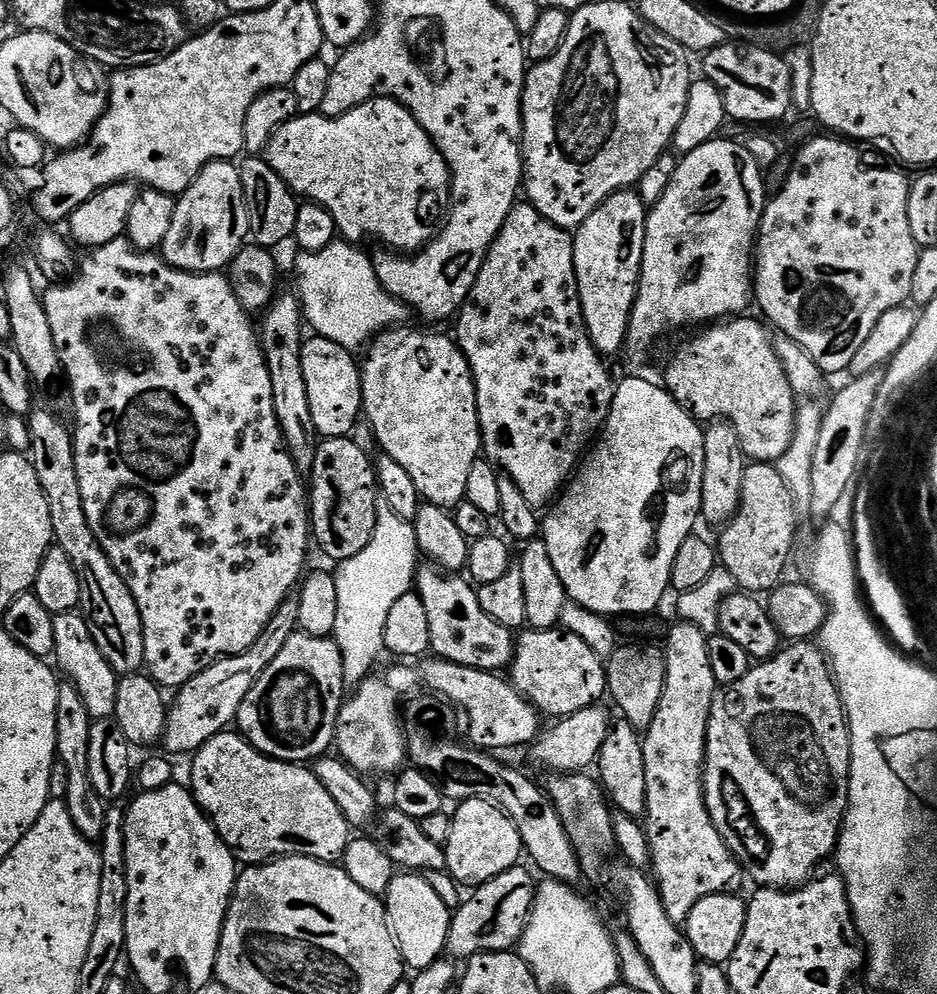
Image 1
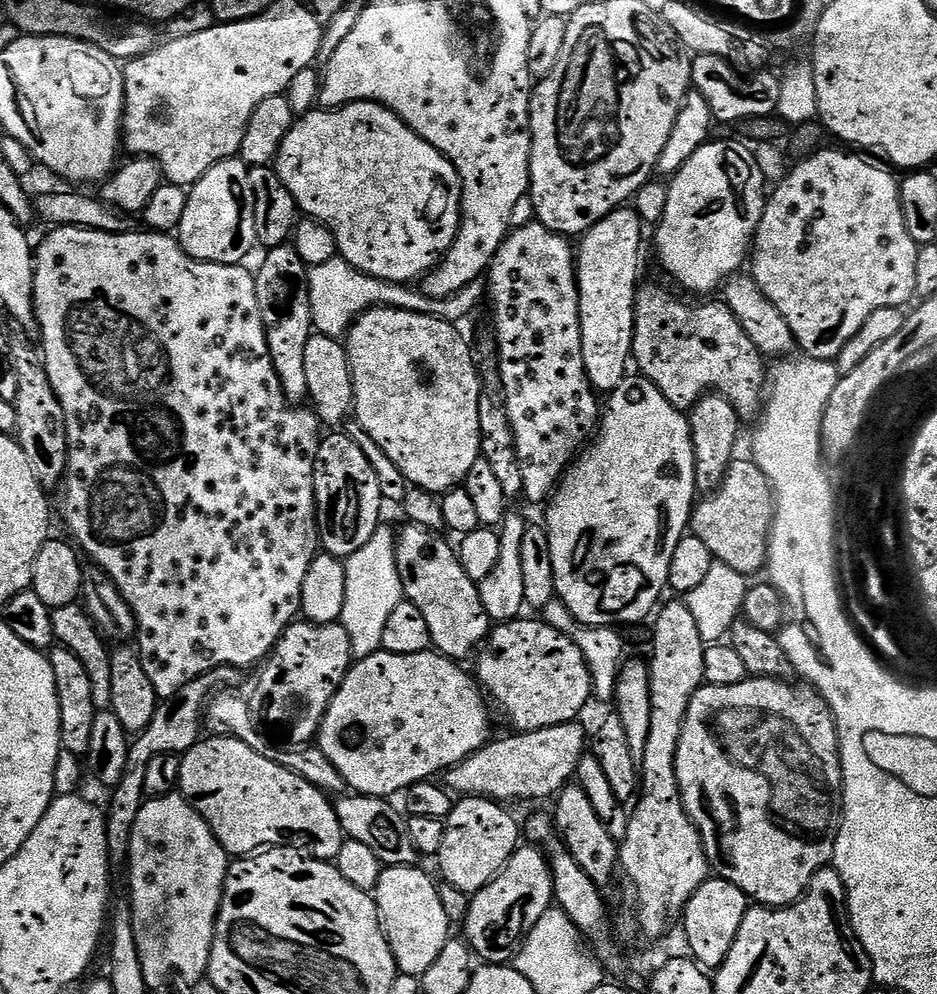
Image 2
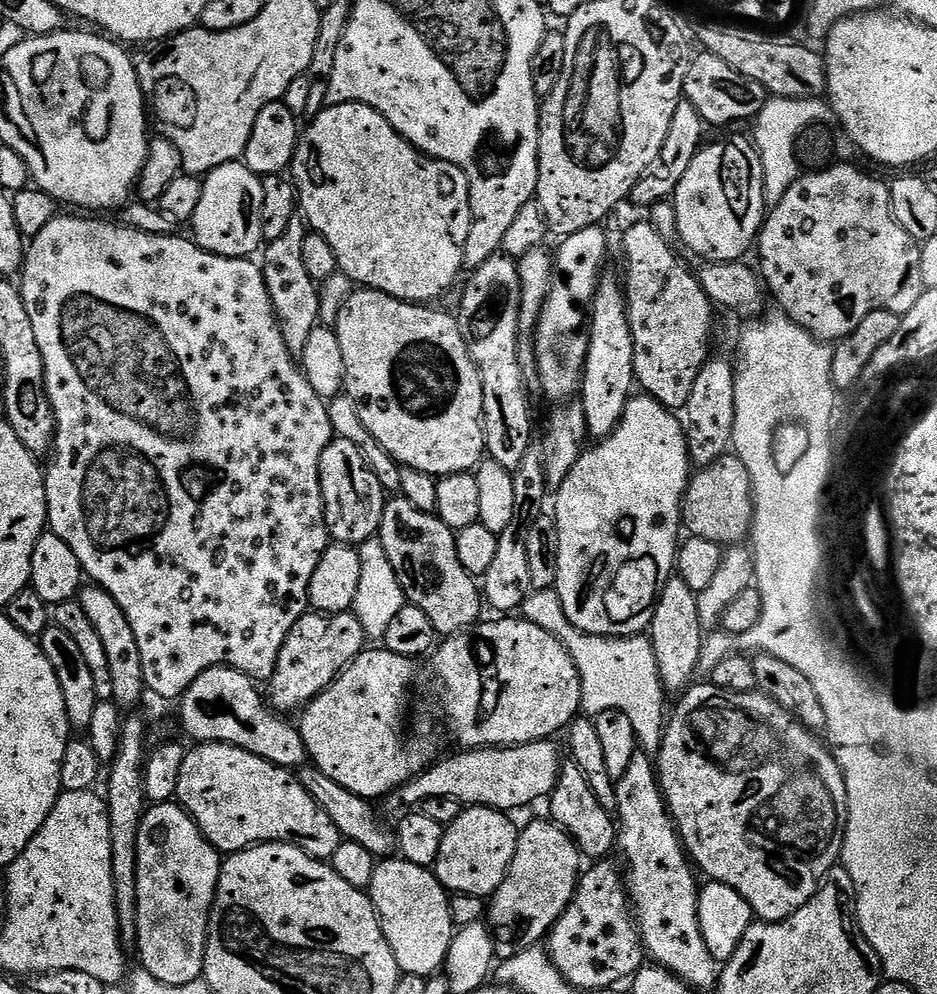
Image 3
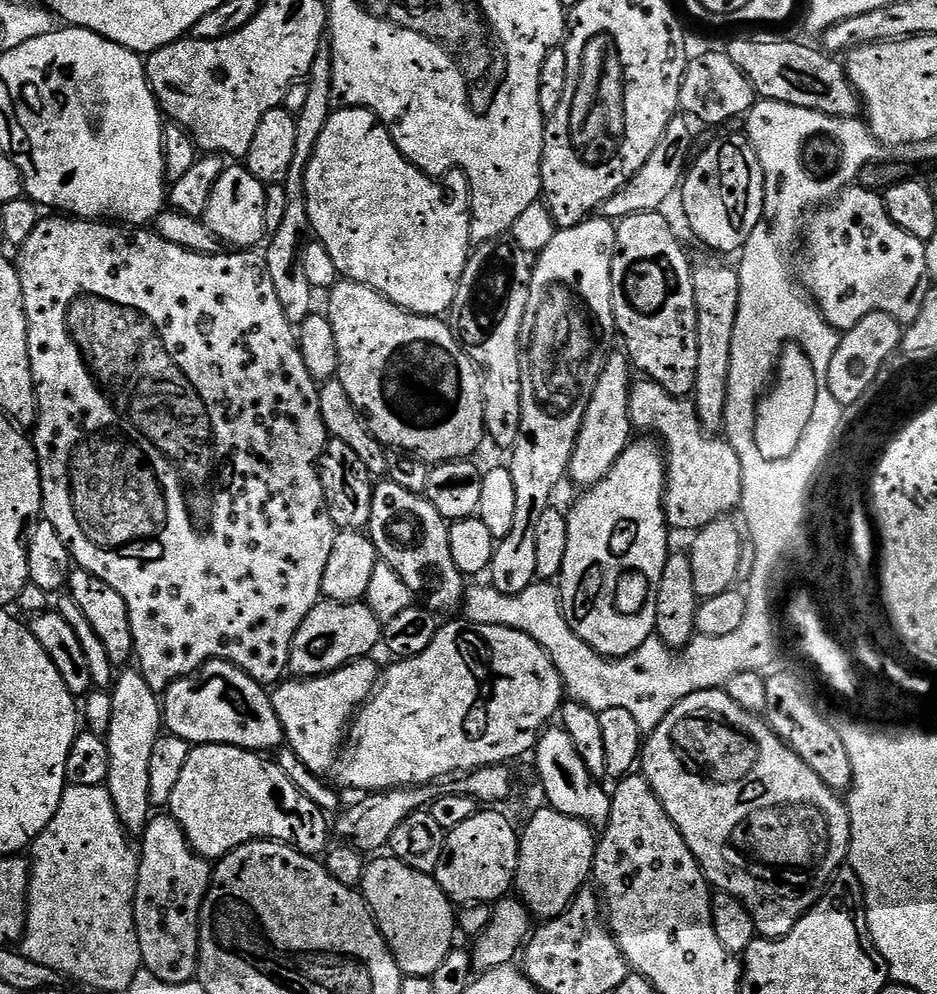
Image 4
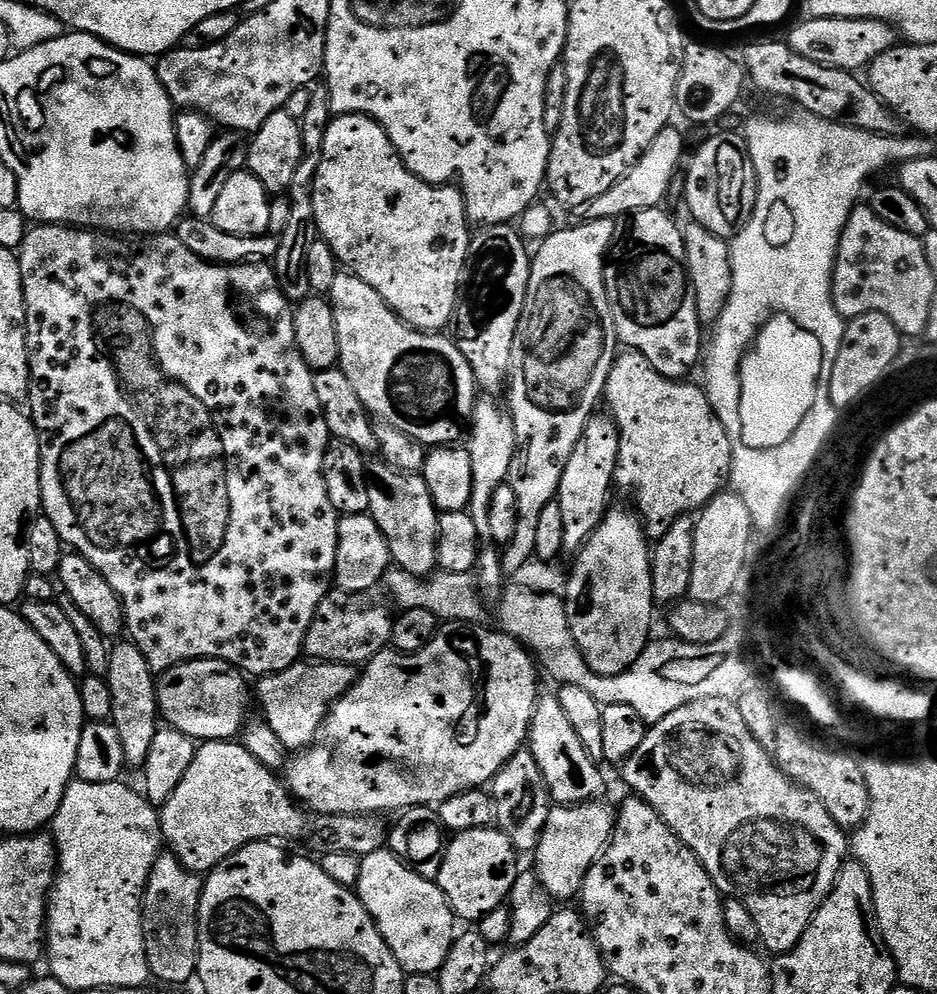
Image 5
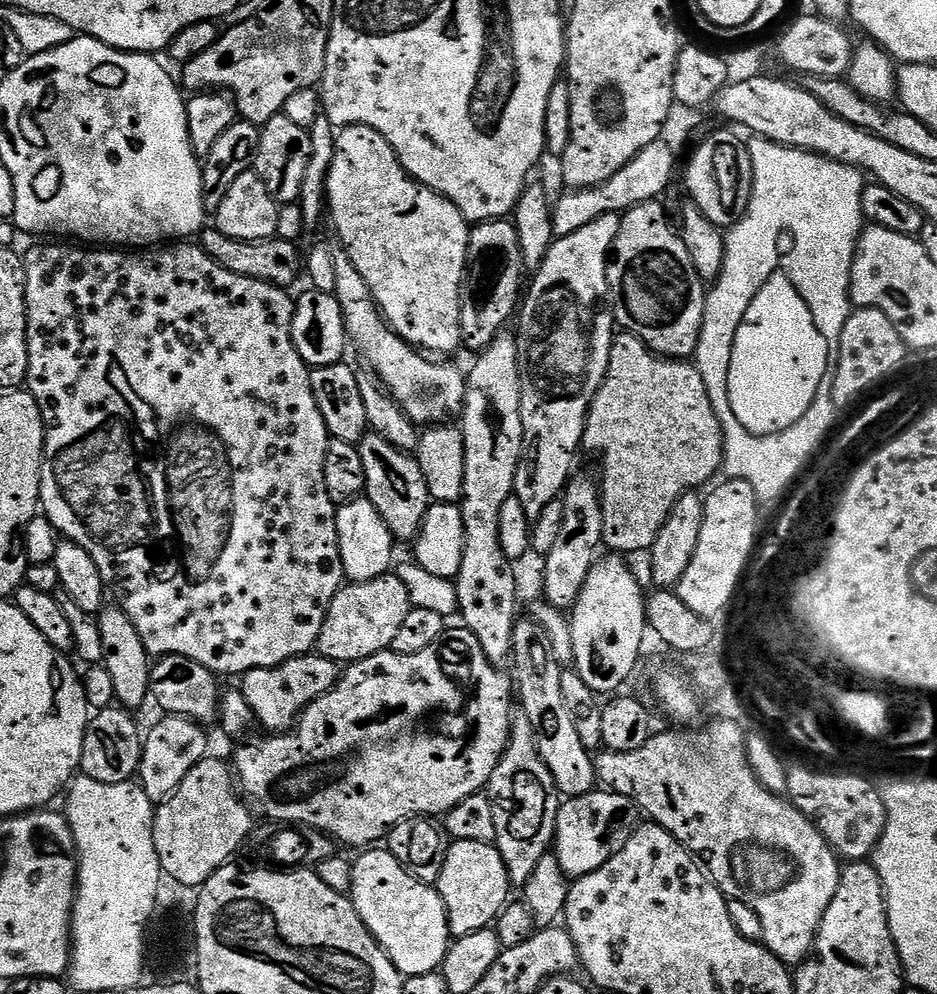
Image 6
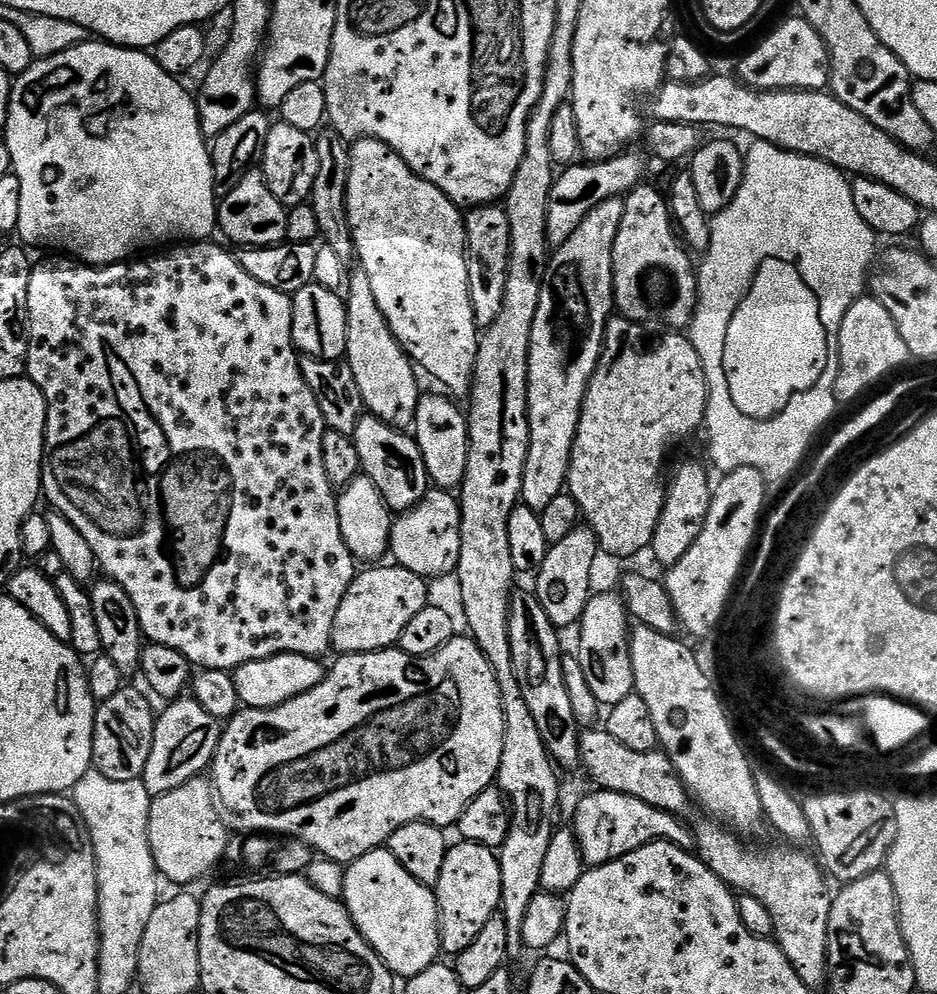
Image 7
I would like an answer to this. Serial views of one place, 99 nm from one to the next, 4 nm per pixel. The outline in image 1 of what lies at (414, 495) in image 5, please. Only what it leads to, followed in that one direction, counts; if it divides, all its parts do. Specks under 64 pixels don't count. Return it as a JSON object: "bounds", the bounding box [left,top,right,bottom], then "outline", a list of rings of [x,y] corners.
{"bounds":[414,566,514,673],"outline":[[[435,566],[427,567],[417,567],[414,591],[422,598],[422,606],[426,606],[426,618],[430,618],[431,651],[441,660],[474,670],[499,673],[507,669],[514,651],[513,633],[482,610],[476,588],[463,575],[442,574]]]}

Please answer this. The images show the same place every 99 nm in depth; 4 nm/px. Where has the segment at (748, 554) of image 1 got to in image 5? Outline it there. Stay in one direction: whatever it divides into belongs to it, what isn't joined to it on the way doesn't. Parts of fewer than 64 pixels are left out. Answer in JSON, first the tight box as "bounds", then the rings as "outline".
{"bounds":[603,350,732,542],"outline":[[[624,350],[617,355],[616,361],[612,363],[612,369],[604,387],[603,399],[606,401],[606,404],[608,400],[609,409],[607,408],[607,411],[620,431],[620,453],[618,454],[618,466],[616,467],[614,484],[617,489],[629,488],[630,491],[636,492],[637,509],[635,508],[635,511],[643,523],[644,531],[649,541],[652,542],[663,538],[666,530],[670,530],[672,523],[679,520],[680,517],[699,513],[701,508],[705,508],[713,498],[719,496],[730,484],[730,477],[732,475],[732,443],[726,434],[726,426],[722,426],[718,414],[712,409],[707,391],[699,383],[697,383],[698,385],[688,383],[687,379],[672,380],[669,376],[658,374],[658,370],[654,370],[654,366],[650,366],[650,362],[646,362],[646,358],[642,358],[642,354],[631,350]]]}

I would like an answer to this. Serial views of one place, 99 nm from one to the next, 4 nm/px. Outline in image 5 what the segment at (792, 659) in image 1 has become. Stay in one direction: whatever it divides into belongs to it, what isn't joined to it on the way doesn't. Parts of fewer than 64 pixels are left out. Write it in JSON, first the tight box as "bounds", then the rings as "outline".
{"bounds":[622,698,850,954],"outline":[[[702,698],[674,710],[674,714],[666,714],[662,722],[649,727],[646,738],[642,738],[642,746],[630,754],[630,758],[622,766],[624,780],[633,788],[635,795],[639,799],[645,800],[655,812],[660,815],[662,822],[670,826],[670,830],[680,841],[685,844],[692,853],[700,860],[700,865],[708,872],[715,883],[716,888],[725,897],[742,902],[746,910],[754,917],[754,923],[758,926],[760,944],[768,947],[772,954],[789,952],[798,946],[802,934],[806,934],[806,926],[814,918],[816,911],[822,906],[822,902],[830,894],[830,890],[836,885],[836,876],[840,873],[841,866],[850,856],[850,840],[845,829],[830,818],[830,810],[822,806],[822,802],[808,788],[803,788],[801,784],[796,784],[776,765],[773,753],[767,748],[763,748],[750,734],[746,722],[742,722],[742,714],[736,708],[732,700],[726,698]]]}

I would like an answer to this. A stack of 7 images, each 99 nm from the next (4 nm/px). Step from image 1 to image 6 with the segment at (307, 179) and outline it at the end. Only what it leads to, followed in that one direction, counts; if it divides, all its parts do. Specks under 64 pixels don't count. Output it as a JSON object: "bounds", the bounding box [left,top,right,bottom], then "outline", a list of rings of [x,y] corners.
{"bounds":[326,124,470,354],"outline":[[[349,124],[336,133],[336,149],[328,171],[326,212],[332,216],[342,250],[366,278],[376,307],[384,314],[388,327],[413,348],[428,354],[444,354],[461,347],[460,302],[468,266],[470,225],[445,196],[427,183],[410,178],[400,165],[390,142],[370,126]]]}

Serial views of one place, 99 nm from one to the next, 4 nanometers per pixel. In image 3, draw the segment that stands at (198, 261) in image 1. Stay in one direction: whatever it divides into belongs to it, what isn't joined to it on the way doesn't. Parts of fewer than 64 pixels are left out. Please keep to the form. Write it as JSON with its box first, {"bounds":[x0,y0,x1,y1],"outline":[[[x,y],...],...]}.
{"bounds":[190,162,265,260],"outline":[[[242,162],[234,164],[223,164],[203,177],[204,189],[202,198],[198,202],[198,210],[194,210],[190,221],[191,235],[194,237],[199,248],[213,252],[215,256],[229,256],[243,260],[251,257],[251,252],[259,253],[265,243],[262,234],[262,186],[264,185],[261,177],[248,169]]]}

